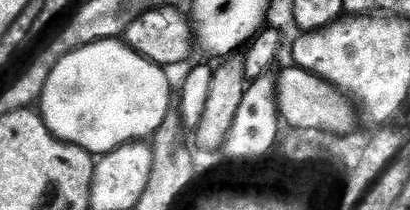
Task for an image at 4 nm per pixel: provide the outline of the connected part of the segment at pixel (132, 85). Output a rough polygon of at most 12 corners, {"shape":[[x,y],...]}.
{"shape":[[117,39],[55,65],[39,114],[97,157],[171,111],[164,66]]}

